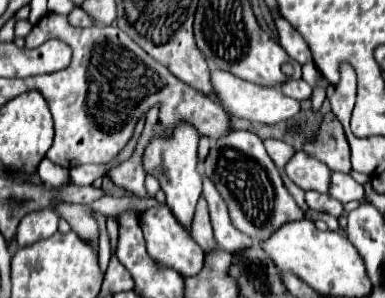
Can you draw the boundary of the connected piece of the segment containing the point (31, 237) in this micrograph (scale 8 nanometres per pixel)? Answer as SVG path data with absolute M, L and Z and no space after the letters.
M41 209L41 211L33 211L27 213L17 229L17 241L21 247L31 245L35 241L47 239L57 231L57 223L59 217L53 209Z

